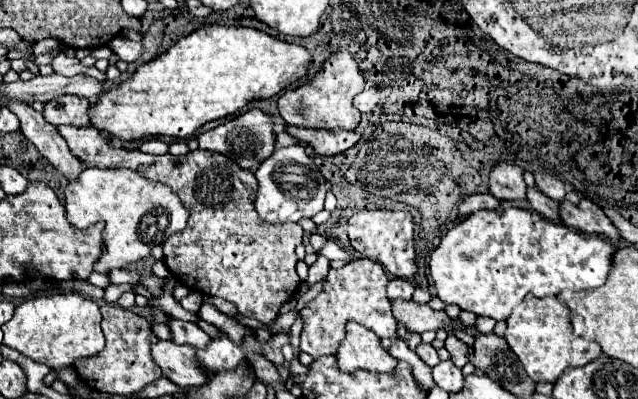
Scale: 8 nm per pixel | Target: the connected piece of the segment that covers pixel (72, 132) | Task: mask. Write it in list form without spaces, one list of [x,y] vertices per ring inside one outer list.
[[[57,126],[71,154],[85,166],[129,168],[153,182],[163,182],[191,210],[187,228],[163,242],[165,264],[173,278],[189,290],[223,298],[237,306],[243,316],[269,324],[277,318],[283,302],[295,298],[301,284],[295,264],[295,246],[301,244],[303,228],[299,224],[263,222],[253,206],[257,180],[251,170],[239,168],[227,156],[207,150],[195,150],[187,156],[151,156],[141,150],[111,148],[109,140],[93,128]]]

